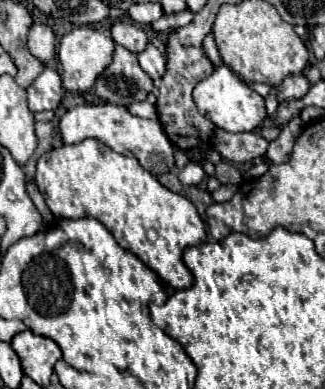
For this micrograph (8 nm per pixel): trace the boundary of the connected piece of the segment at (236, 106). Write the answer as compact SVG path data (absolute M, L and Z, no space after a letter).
M212 32L204 38L204 50L208 54L208 58L216 64L216 70L200 80L194 88L194 100L196 100L196 106L198 110L210 118L218 128L226 130L226 132L252 132L256 130L262 120L266 118L266 106L264 106L264 98L260 94L256 94L242 78L238 78L228 66L222 64L220 60L220 54L218 54L218 48L216 48L216 42L212 38Z

